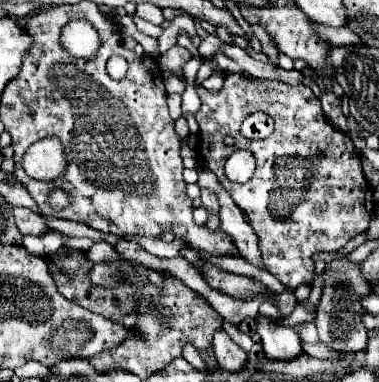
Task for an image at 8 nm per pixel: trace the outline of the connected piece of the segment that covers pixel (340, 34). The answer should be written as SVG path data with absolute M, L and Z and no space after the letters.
M312 22L314 32L324 38L330 46L350 46L350 44L360 44L360 38L356 38L356 34L352 34L352 30L348 30L346 26L334 28L334 26L324 26L320 22Z

